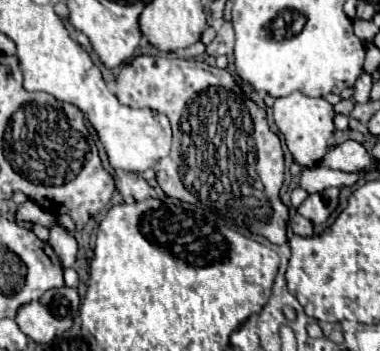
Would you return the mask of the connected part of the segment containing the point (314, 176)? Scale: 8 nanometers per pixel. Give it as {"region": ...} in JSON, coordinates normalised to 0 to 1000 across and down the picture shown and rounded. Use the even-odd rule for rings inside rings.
{"region":[[[845,467],[834,473],[818,473],[818,479],[797,479],[792,490],[792,536],[813,553],[829,553],[829,547],[845,547],[855,536],[871,536],[871,530],[929,530],[955,496],[913,496],[913,490],[887,490],[887,484],[871,484],[871,479],[855,479]]]}

